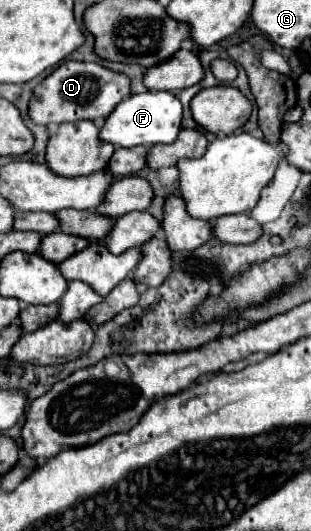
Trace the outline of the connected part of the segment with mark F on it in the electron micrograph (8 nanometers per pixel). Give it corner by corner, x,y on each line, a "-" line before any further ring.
148,90
144,94
132,94
122,100
114,112
106,118
106,124
100,130
100,138
104,142
114,144
116,148
132,148
132,146
152,146
152,144
170,144
176,140
182,124
182,104
178,96
172,92
154,92

